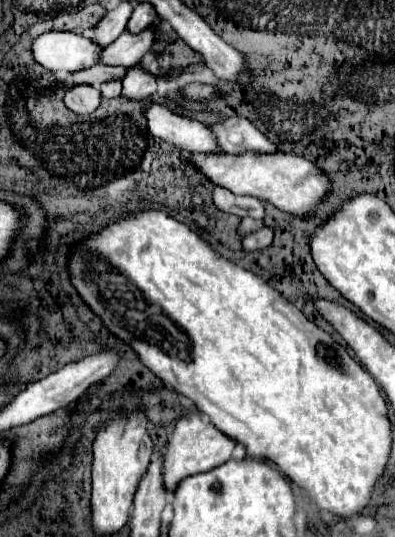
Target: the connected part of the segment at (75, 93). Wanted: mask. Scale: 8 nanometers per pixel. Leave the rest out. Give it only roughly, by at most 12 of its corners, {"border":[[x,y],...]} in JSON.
{"border":[[89,84],[65,92],[63,102],[77,114],[91,114],[101,92]]}

